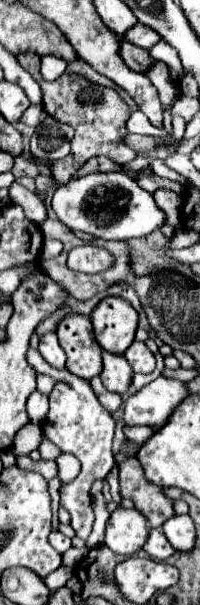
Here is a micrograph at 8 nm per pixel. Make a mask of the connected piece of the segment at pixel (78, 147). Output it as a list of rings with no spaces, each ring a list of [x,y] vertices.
[[[23,52],[21,56],[17,56],[17,60],[39,82],[41,92],[43,92],[45,112],[51,114],[53,118],[69,124],[75,130],[69,156],[53,162],[53,166],[51,166],[51,174],[59,184],[65,184],[69,178],[73,178],[73,174],[93,156],[107,156],[119,166],[135,160],[137,154],[123,142],[127,136],[125,124],[131,116],[131,108],[123,102],[123,98],[115,90],[103,88],[95,82],[85,80],[79,74],[67,74],[67,72],[61,74],[57,80],[47,82],[39,74],[39,56],[35,52]]]

